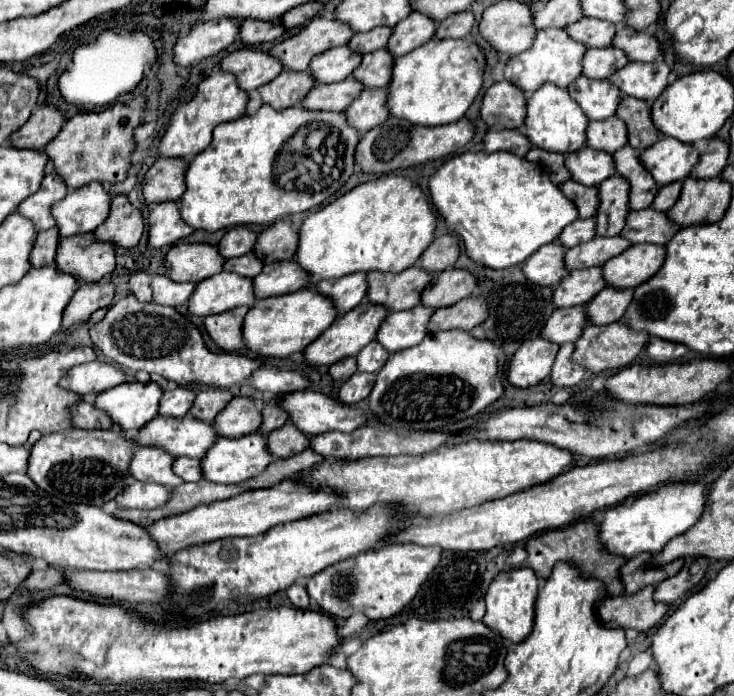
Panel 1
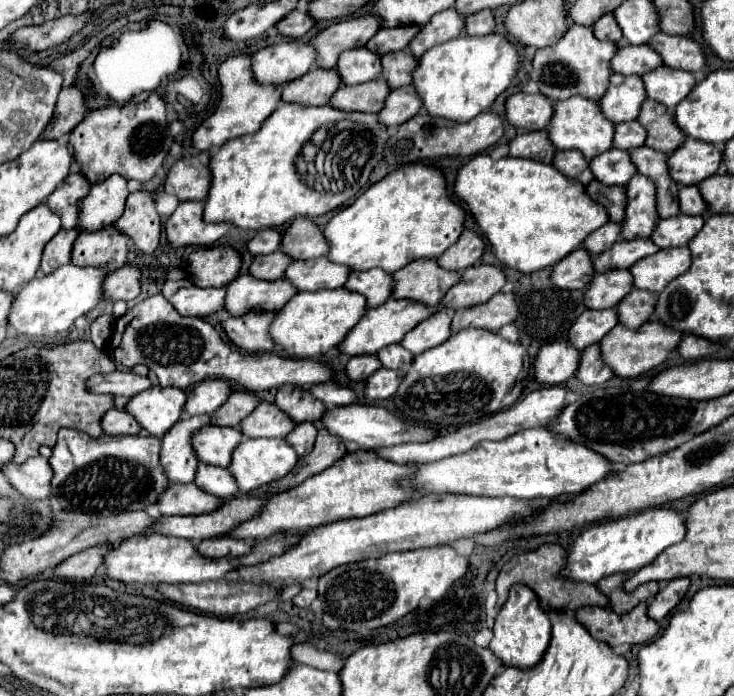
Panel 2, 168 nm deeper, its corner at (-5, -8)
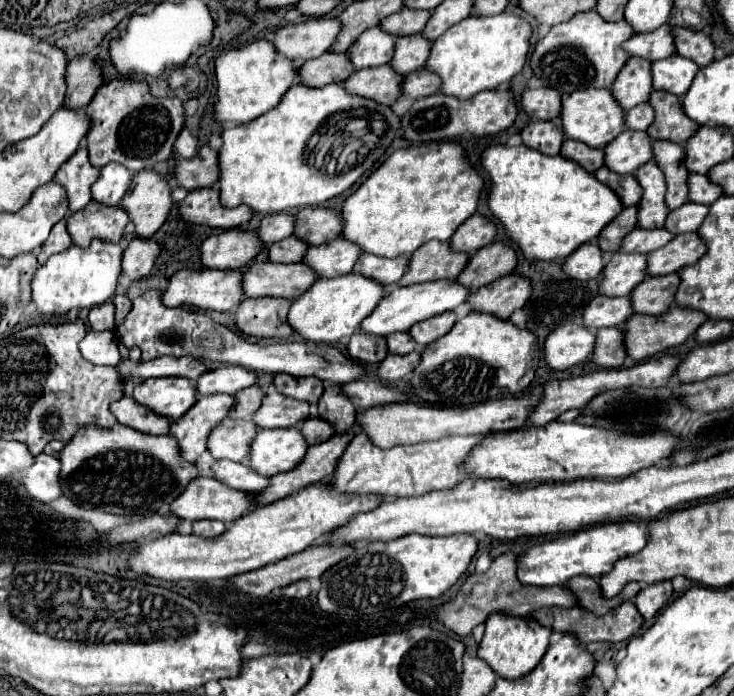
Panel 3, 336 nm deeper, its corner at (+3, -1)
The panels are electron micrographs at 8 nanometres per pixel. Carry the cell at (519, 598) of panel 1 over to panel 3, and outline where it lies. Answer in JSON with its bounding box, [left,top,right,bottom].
[477,613,551,679]

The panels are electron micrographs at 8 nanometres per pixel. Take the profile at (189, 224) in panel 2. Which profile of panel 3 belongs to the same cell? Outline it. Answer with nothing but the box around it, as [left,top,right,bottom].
[177,189,251,229]

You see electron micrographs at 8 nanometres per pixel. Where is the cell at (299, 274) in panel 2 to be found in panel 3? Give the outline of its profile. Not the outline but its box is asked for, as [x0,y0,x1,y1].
[301,237,361,277]

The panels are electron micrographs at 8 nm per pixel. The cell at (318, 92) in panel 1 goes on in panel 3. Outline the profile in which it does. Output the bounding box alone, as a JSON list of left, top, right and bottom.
[343,65,403,105]

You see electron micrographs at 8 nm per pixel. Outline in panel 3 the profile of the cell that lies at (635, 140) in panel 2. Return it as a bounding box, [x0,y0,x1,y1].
[625,103,653,131]

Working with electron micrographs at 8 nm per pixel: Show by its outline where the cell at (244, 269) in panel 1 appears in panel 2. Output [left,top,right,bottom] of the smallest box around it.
[249,250,293,280]

